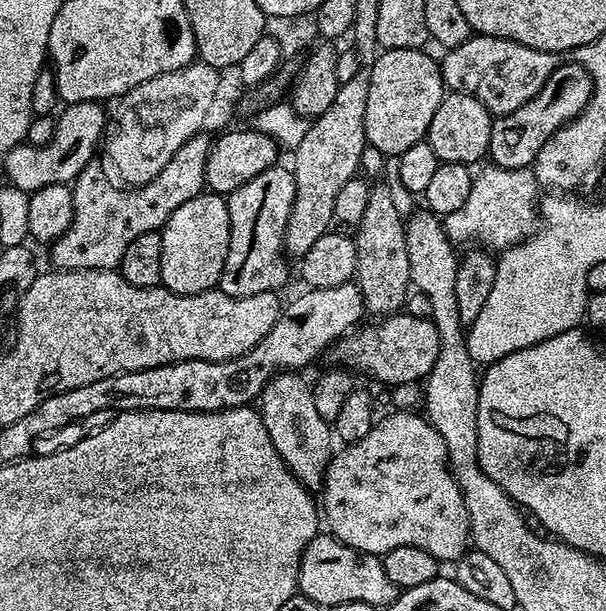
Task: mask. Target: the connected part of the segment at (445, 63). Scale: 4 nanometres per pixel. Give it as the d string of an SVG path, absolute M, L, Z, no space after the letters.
M474 34L457 48L447 49L439 61L440 73L444 75L445 85L453 92L470 94L486 106L493 117L510 114L510 110L518 110L530 98L534 98L549 87L552 75L560 68L561 57L554 52L534 50L530 46L522 46L522 42L514 42L497 36L481 36Z

